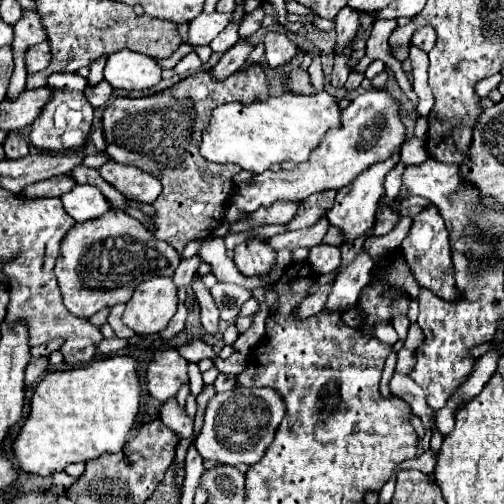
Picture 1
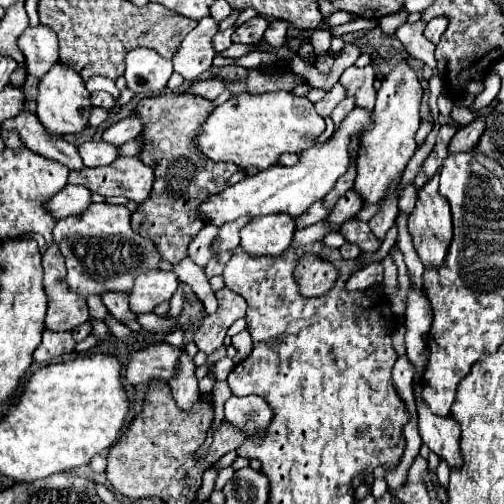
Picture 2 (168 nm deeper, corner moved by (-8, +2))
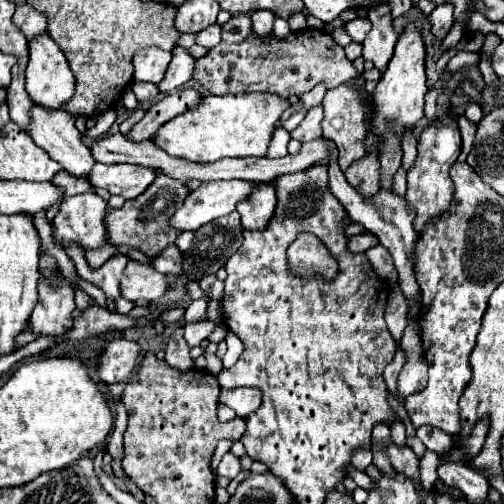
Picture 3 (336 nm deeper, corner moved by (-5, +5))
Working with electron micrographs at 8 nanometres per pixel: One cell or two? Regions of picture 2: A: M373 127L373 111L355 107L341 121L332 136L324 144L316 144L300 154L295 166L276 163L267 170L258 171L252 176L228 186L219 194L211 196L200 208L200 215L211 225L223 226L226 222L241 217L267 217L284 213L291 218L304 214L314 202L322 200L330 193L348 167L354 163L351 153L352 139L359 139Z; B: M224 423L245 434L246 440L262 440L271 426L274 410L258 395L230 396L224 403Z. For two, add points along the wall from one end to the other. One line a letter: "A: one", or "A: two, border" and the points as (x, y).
A: one
B: one

